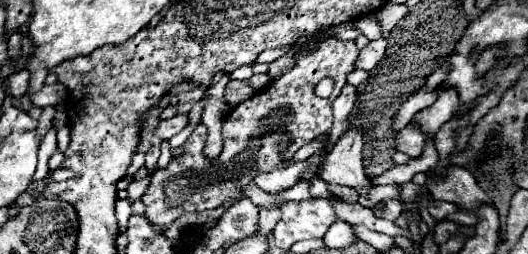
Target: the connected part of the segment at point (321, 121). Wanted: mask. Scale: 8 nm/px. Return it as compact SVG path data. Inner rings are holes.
M325 38L321 40L313 50L301 50L295 54L295 66L291 70L287 70L281 78L271 80L263 90L255 92L249 100L241 102L237 108L233 108L229 114L225 114L223 118L223 150L219 154L219 158L207 158L203 154L203 146L207 140L207 126L199 124L191 136L185 140L185 144L181 146L183 154L173 156L167 168L159 168L155 172L155 176L151 178L145 194L143 194L143 204L145 204L145 216L151 224L163 226L161 230L167 230L173 220L183 214L183 212L201 212L207 208L219 208L223 204L227 204L231 198L241 198L245 188L253 188L255 186L255 176L257 174L265 174L271 170L277 170L281 162L289 162L293 160L293 154L307 142L311 142L313 138L317 138L319 134L327 132L333 124L333 110L331 104L333 100L341 94L341 88L347 84L347 76L355 70L355 58L359 56L359 50L355 48L355 40L339 40L339 38ZM323 78L331 78L335 80L333 92L329 98L319 98L315 94L315 86L323 80ZM281 136L291 136L291 142L285 150L279 148L279 138Z

